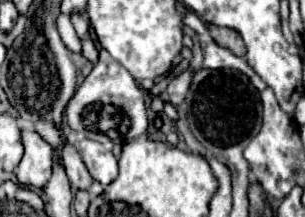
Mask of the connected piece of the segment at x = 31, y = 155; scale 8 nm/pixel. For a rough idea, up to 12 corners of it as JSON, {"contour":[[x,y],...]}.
{"contour":[[22,128],[24,158],[16,178],[44,188],[52,174],[52,148]]}

